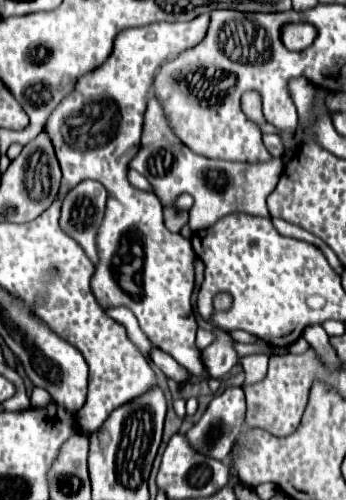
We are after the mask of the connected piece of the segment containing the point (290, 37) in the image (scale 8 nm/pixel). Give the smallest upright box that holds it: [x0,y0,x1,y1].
[282,23,316,51]

